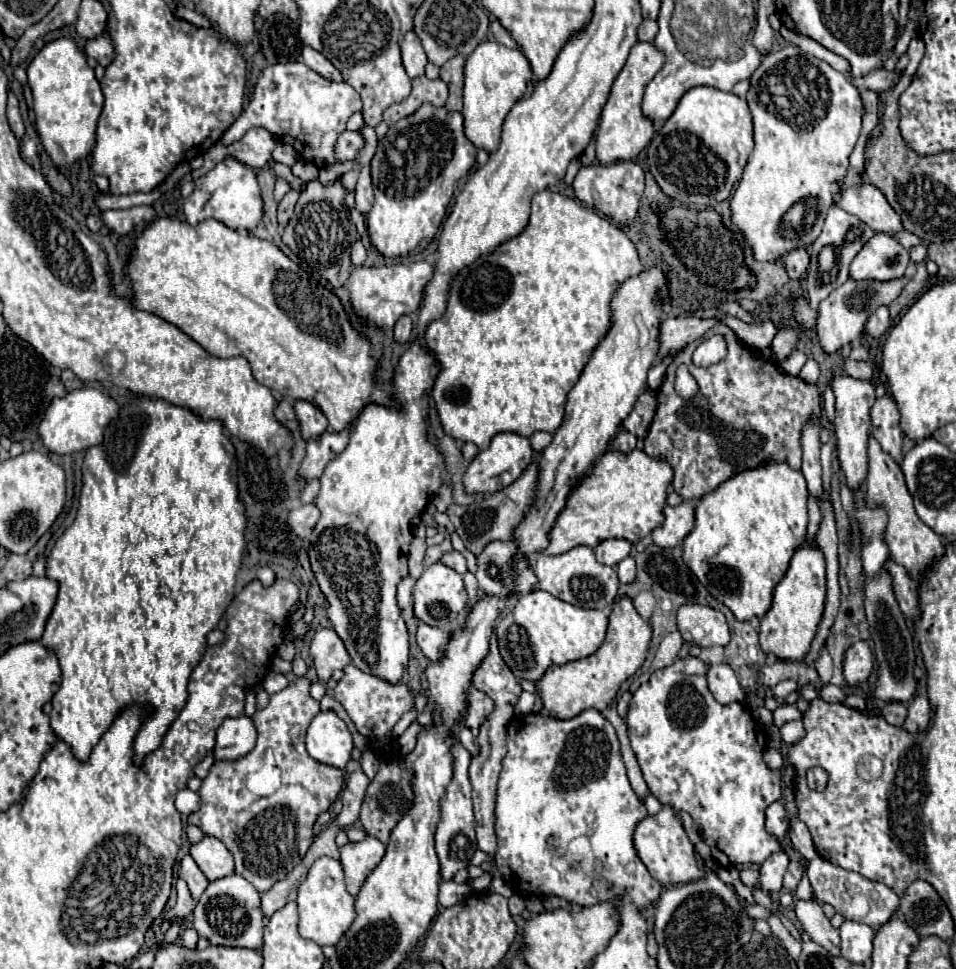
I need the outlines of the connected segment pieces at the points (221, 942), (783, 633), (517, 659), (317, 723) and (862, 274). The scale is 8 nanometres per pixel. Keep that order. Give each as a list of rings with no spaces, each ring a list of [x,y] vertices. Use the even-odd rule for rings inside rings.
[[[232,874],[210,882],[194,908],[194,930],[200,938],[206,938],[212,946],[236,946],[236,948],[262,948],[264,914],[260,910],[258,890],[242,876]]]
[[[810,542],[796,550],[790,568],[782,582],[774,590],[772,608],[760,622],[760,648],[766,654],[774,654],[778,660],[802,662],[810,650],[814,634],[824,614],[826,602],[826,574],[824,574],[824,554],[814,550]]]
[[[534,590],[518,598],[514,608],[498,622],[496,636],[504,662],[516,678],[538,682],[548,666],[586,658],[604,640],[608,618],[600,610],[584,610],[554,598],[544,590]]]
[[[334,712],[316,714],[306,732],[306,750],[316,762],[342,770],[350,760],[352,748],[352,734],[344,720]]]
[[[874,234],[856,254],[850,266],[854,280],[894,280],[904,276],[908,266],[908,250],[890,234]]]

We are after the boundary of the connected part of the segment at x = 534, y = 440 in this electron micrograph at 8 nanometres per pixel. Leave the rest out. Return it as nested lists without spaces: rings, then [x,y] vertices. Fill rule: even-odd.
[[[536,432],[536,434],[532,434],[532,438],[530,438],[530,444],[532,444],[532,448],[534,448],[536,452],[542,452],[550,442],[552,442],[552,434],[548,434],[548,432]]]

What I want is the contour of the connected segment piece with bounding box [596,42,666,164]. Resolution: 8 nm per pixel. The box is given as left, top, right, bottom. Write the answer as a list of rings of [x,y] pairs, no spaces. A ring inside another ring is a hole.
[[[638,42],[622,68],[622,72],[616,76],[610,96],[602,108],[598,130],[596,130],[596,156],[600,164],[612,164],[618,160],[632,160],[636,158],[652,140],[654,124],[650,118],[642,114],[642,94],[646,84],[654,78],[654,74],[664,66],[666,58],[662,50],[656,50],[652,42]]]

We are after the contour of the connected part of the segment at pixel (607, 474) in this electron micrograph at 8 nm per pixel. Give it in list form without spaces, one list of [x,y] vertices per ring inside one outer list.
[[[608,450],[596,462],[594,472],[568,496],[568,504],[550,532],[550,546],[544,554],[564,554],[574,546],[596,548],[598,542],[608,538],[624,538],[628,542],[646,538],[664,520],[662,510],[672,476],[672,466],[664,458],[652,458],[644,450],[632,450],[628,454]]]

